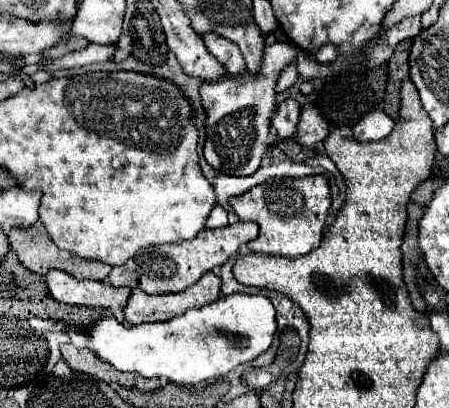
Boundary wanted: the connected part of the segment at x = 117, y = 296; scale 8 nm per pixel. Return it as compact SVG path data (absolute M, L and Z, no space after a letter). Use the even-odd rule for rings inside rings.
M50 270L46 274L48 288L52 296L62 304L72 306L90 306L112 310L114 316L124 322L124 306L130 296L130 288L112 288L104 282L94 280L78 280L62 270Z

